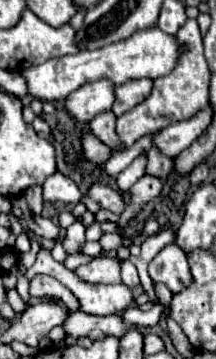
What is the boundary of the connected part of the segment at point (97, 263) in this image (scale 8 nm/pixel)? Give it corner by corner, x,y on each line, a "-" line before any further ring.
94,259
88,265
80,265
74,273
88,281
88,283
104,283
104,285
114,285
114,283
122,283
120,277
120,259

